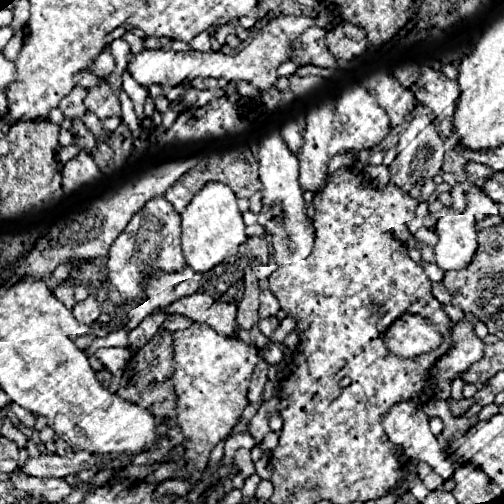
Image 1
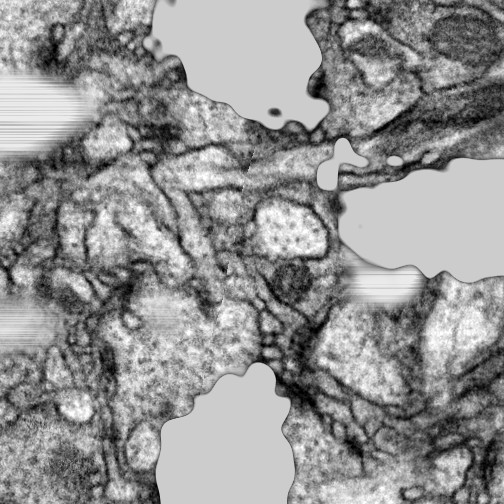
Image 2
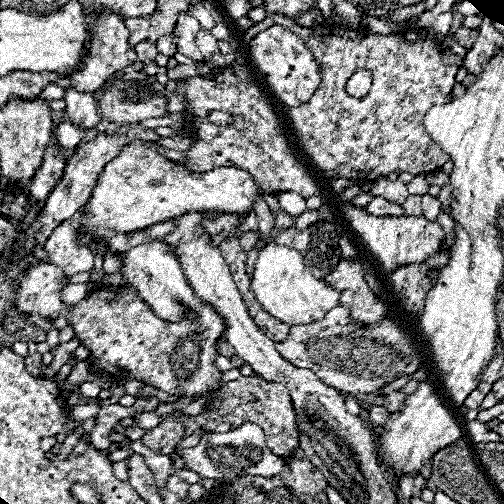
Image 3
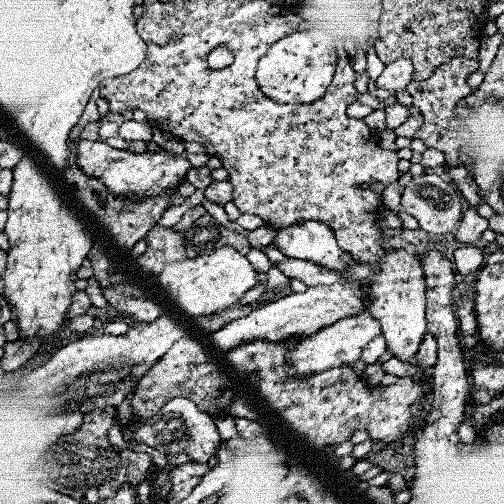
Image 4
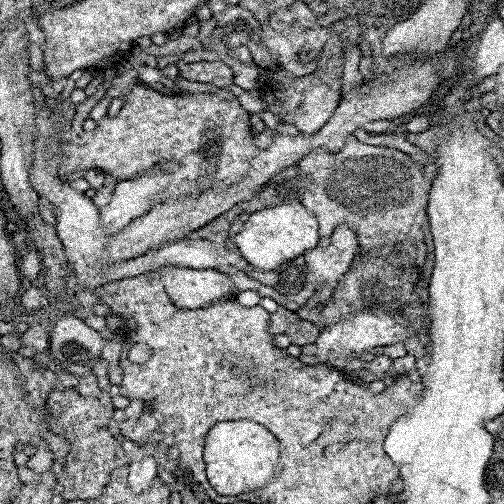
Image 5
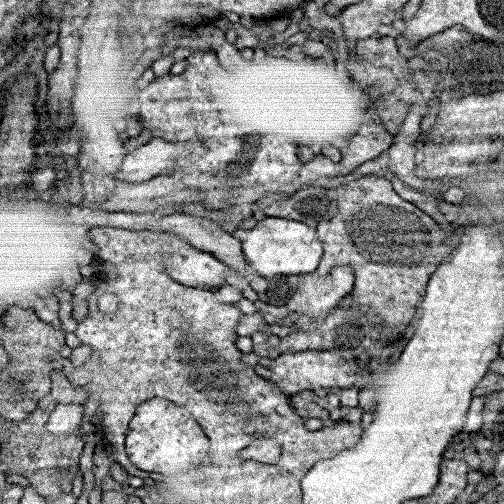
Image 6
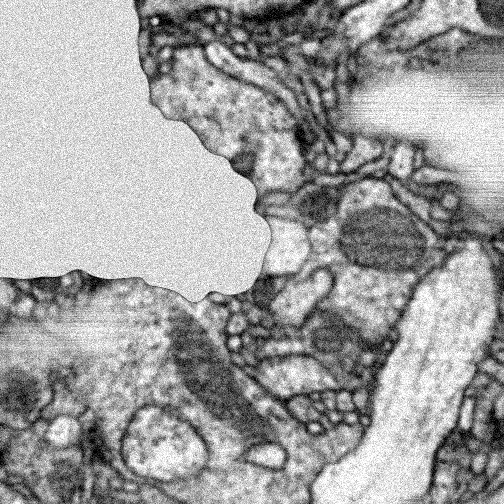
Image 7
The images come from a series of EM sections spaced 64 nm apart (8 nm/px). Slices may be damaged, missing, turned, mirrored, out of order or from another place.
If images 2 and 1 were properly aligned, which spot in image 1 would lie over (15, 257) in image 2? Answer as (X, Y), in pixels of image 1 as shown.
(444, 70)

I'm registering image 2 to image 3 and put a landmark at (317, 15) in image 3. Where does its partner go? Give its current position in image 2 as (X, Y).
(148, 502)

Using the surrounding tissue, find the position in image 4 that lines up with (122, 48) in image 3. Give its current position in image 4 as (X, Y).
(456, 159)

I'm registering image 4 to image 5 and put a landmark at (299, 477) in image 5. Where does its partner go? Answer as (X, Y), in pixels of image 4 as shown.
(239, 37)

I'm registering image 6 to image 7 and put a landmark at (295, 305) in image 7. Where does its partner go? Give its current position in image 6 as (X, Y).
(316, 303)

